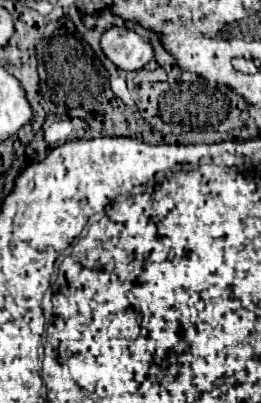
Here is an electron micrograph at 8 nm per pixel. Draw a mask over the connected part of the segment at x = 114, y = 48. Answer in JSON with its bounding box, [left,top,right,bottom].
[101,28,153,70]

